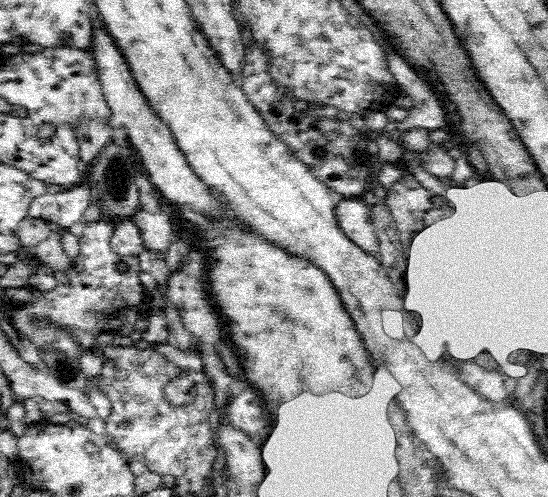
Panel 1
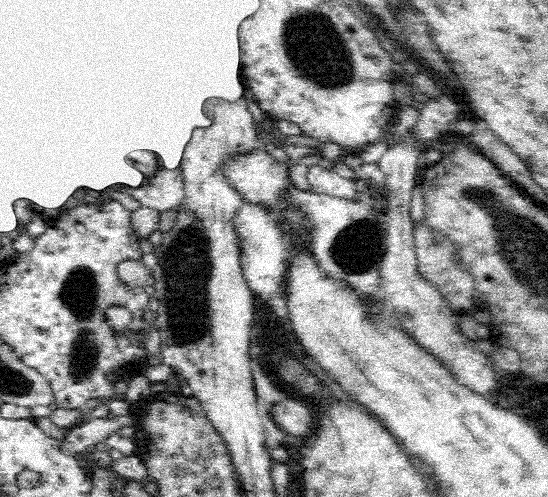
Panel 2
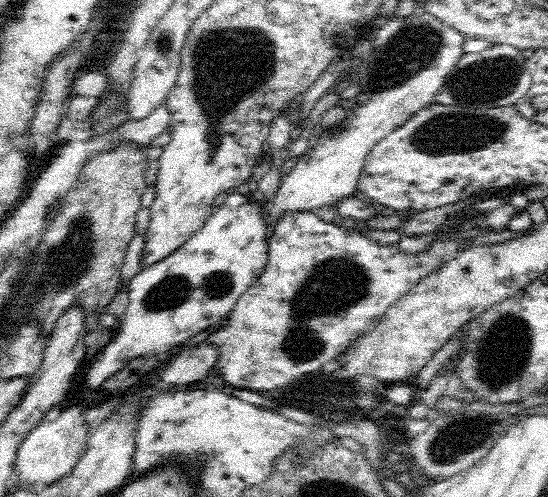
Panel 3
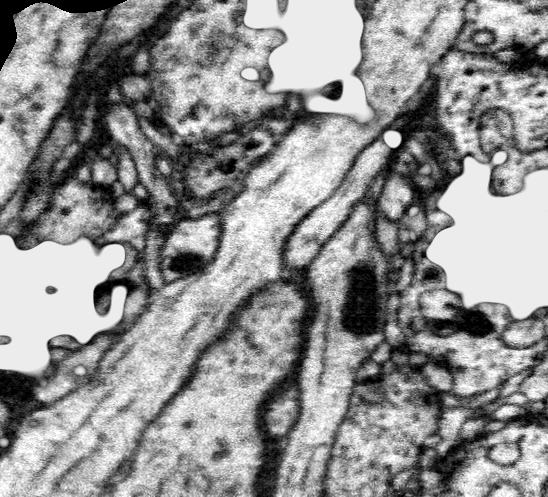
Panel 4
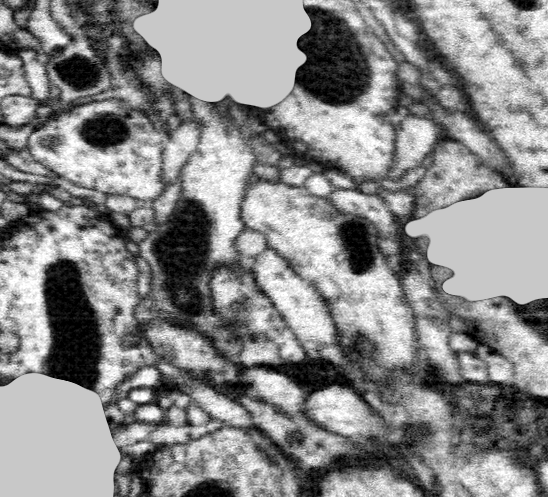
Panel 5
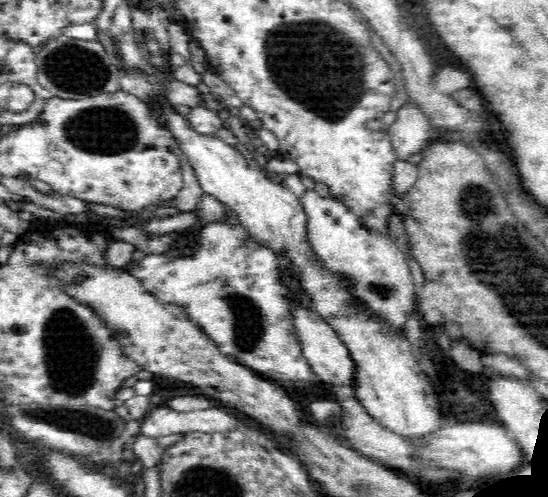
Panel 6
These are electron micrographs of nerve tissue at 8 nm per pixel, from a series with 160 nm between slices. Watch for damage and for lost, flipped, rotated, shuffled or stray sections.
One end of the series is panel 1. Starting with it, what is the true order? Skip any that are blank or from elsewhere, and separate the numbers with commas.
1, 4, 2, 5, 6, 3

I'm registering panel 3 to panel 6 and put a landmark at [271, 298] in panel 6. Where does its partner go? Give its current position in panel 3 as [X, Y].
[272, 293]

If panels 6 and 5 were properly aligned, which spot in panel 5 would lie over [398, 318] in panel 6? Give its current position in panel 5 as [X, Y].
[397, 307]

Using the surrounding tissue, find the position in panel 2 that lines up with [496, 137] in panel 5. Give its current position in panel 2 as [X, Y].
[498, 134]

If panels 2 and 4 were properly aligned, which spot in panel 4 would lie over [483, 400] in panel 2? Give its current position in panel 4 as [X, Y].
[67, 406]

